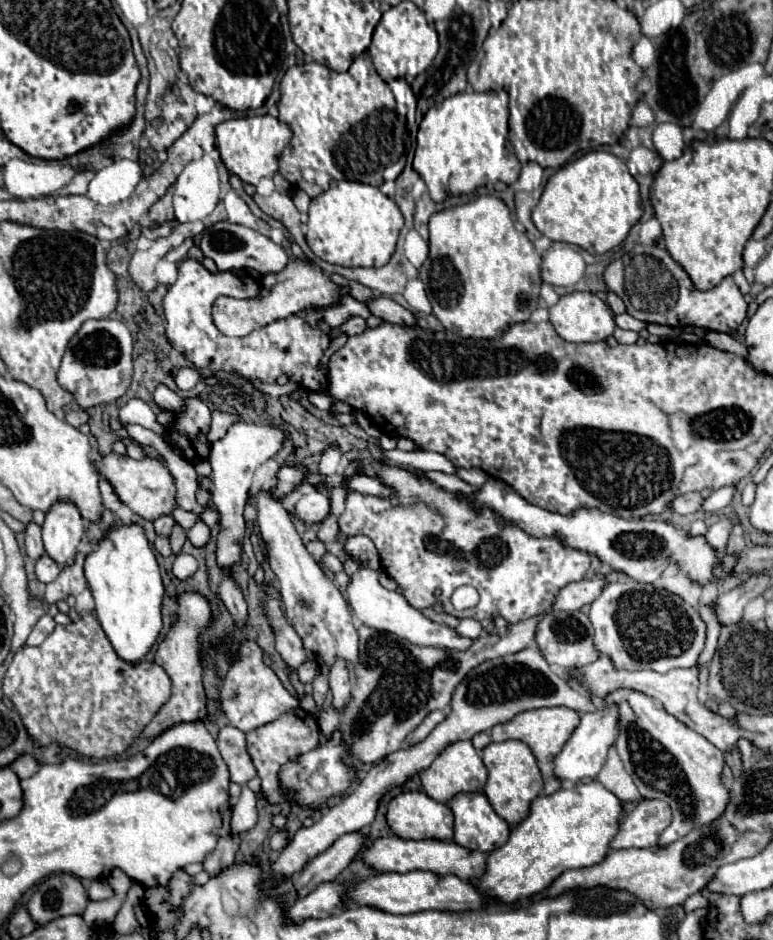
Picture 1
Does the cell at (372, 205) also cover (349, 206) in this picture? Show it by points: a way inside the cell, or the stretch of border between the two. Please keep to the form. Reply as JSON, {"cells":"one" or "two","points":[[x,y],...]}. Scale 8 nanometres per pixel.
{"cells":"one","points":[[358,212]]}

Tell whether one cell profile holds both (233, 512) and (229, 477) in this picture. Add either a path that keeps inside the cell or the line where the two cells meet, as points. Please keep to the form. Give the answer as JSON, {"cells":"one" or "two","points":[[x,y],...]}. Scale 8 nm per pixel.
{"cells":"one","points":[[226,495]]}

